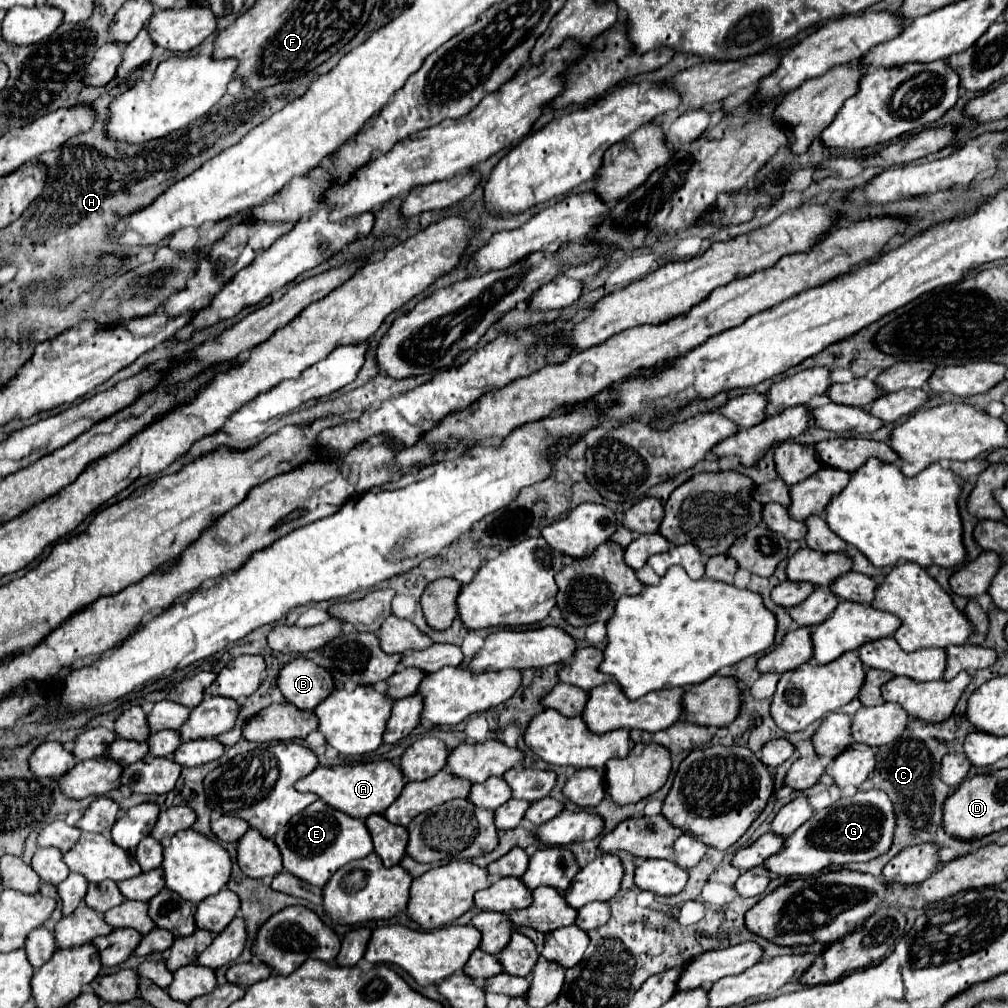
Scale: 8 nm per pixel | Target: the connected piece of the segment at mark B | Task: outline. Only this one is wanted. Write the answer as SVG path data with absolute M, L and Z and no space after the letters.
M297 657L291 659L277 675L279 689L287 703L297 709L313 709L333 691L333 677L313 661Z

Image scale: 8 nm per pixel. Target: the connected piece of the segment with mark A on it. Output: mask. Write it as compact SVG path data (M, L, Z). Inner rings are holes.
M371 761L371 763L355 763L355 765L337 765L337 767L317 767L307 777L295 783L295 789L301 793L315 793L329 807L343 811L345 815L353 815L357 819L365 819L373 813L383 813L403 791L405 779L399 767L391 761Z

